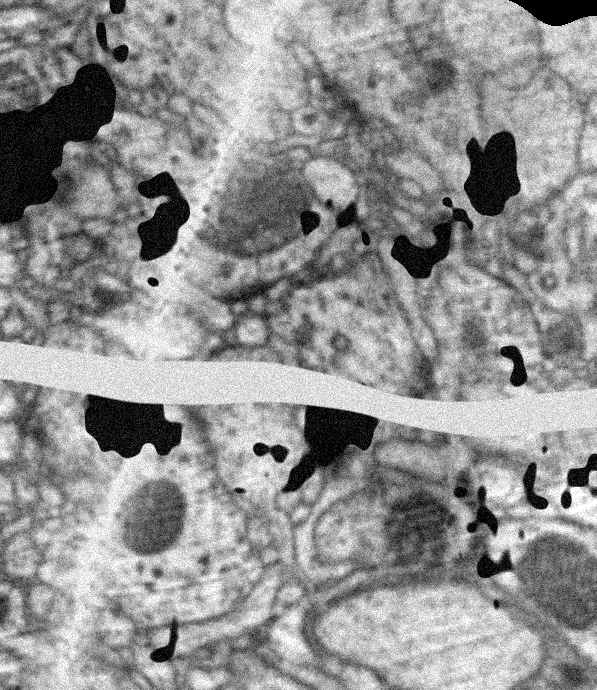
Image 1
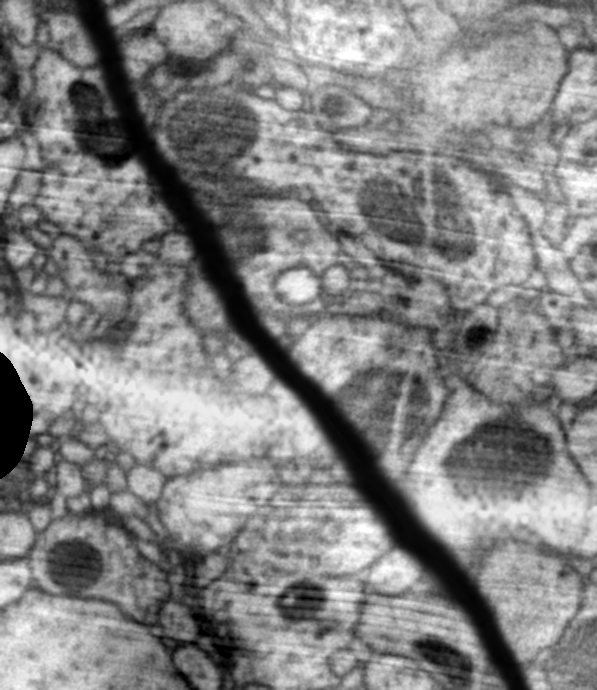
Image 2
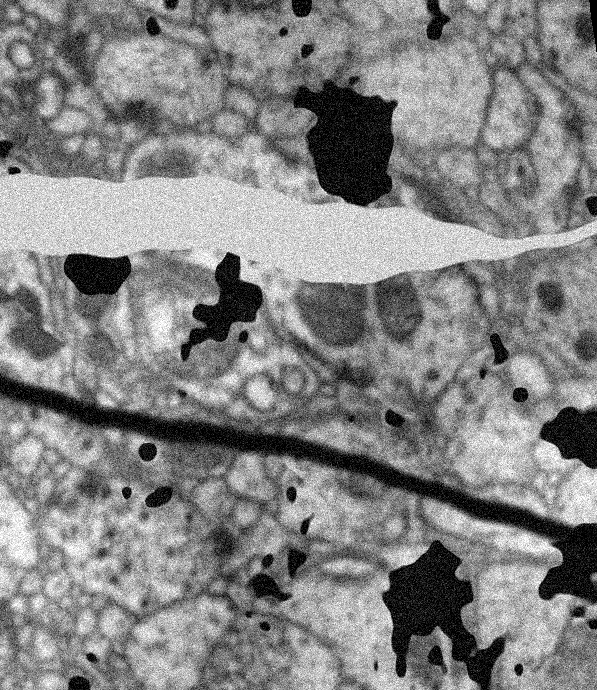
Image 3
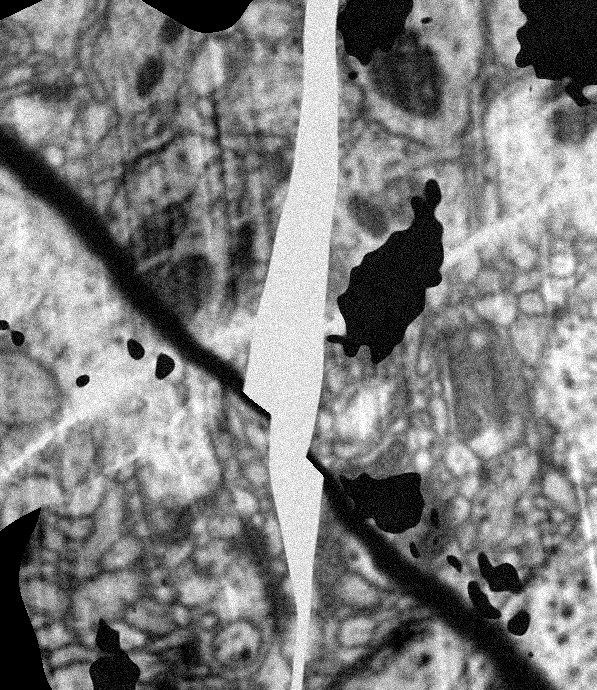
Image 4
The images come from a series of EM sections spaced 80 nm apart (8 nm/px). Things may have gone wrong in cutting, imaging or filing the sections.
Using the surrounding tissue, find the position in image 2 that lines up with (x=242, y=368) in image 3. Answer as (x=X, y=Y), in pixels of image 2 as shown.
(x=275, y=266)

